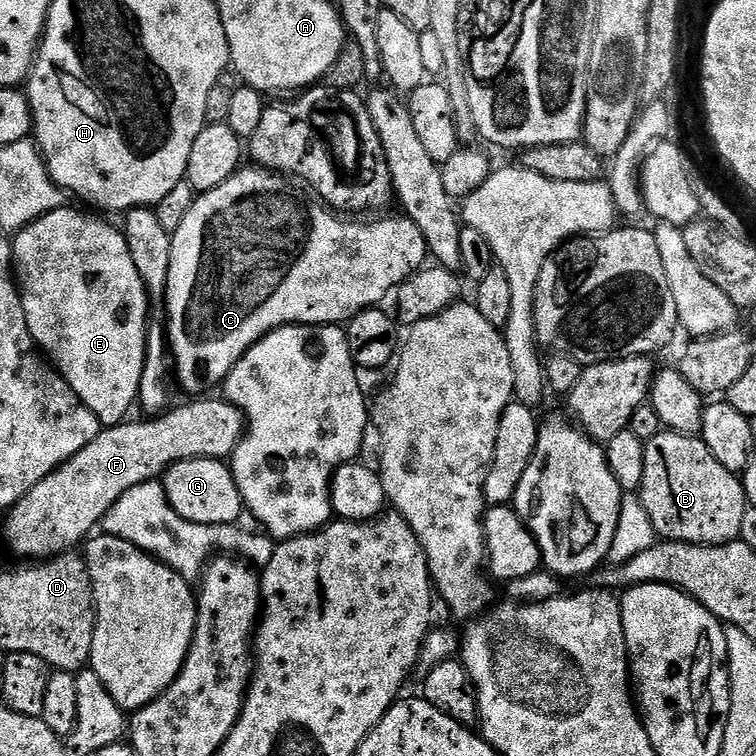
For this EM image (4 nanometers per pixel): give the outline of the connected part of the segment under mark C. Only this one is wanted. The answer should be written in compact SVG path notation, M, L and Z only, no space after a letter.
M241 167L222 186L197 195L182 226L171 233L167 287L162 293L168 303L166 344L171 355L176 355L181 386L196 392L192 394L203 393L207 384L223 382L232 367L274 329L289 324L339 325L357 312L379 305L397 285L425 267L428 243L407 216L397 214L364 225L340 221L327 207L303 208L291 200L284 180L283 175L266 168Z

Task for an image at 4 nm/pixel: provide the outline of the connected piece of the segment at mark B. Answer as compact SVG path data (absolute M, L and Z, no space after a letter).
M661 430L657 436L647 440L638 495L644 504L646 514L650 514L653 533L665 541L679 540L682 544L705 546L739 541L742 514L746 507L744 481L737 473L726 470L726 466L722 466L722 462L718 462L718 458L710 454L699 435Z

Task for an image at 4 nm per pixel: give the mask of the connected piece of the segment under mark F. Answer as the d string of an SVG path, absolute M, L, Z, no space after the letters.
M196 398L193 399L196 400L193 404L184 404L176 409L173 407L163 414L144 418L148 420L140 420L137 424L121 422L105 427L94 438L94 442L82 446L82 450L78 450L78 454L74 454L65 464L61 464L50 473L41 475L33 483L32 489L7 509L8 521L4 524L4 532L8 535L8 544L12 547L13 554L25 556L23 559L28 562L39 562L75 549L76 543L81 539L80 544L92 532L91 528L95 524L97 527L103 521L107 512L118 502L118 498L126 494L126 490L155 481L161 473L179 460L223 461L231 457L240 437L246 431L244 416L233 404L229 404L223 398L200 399L204 398Z

